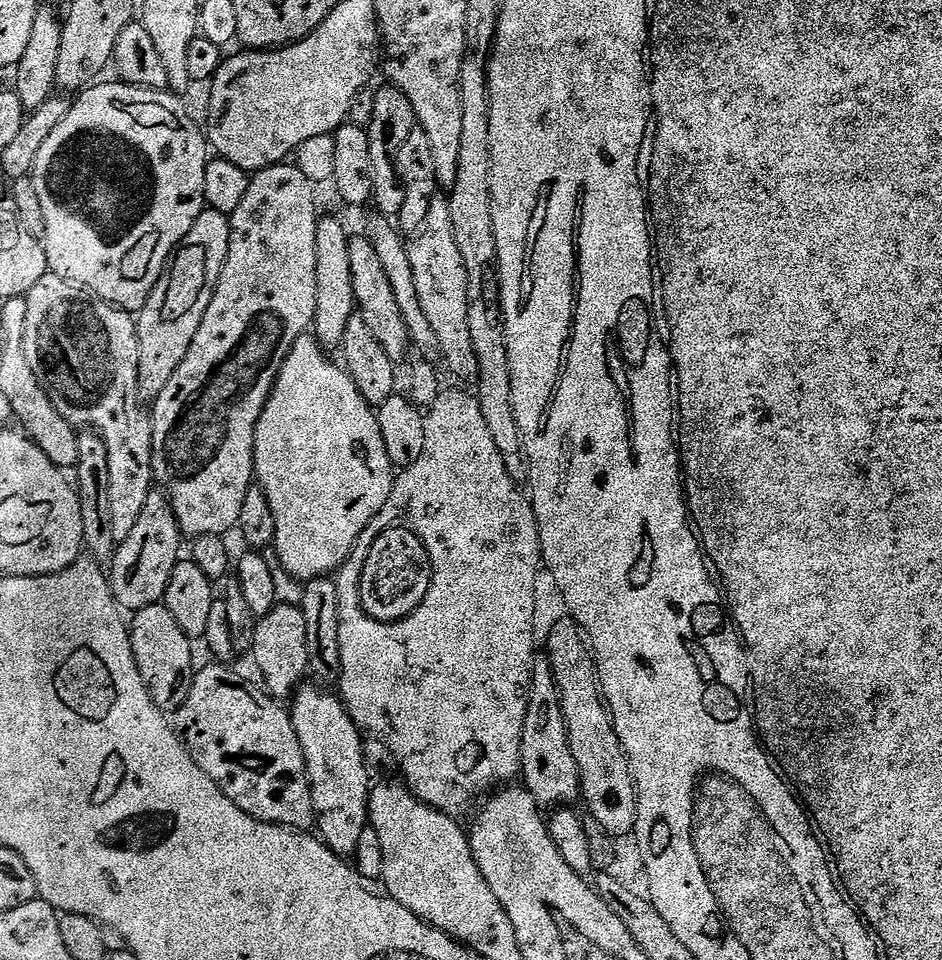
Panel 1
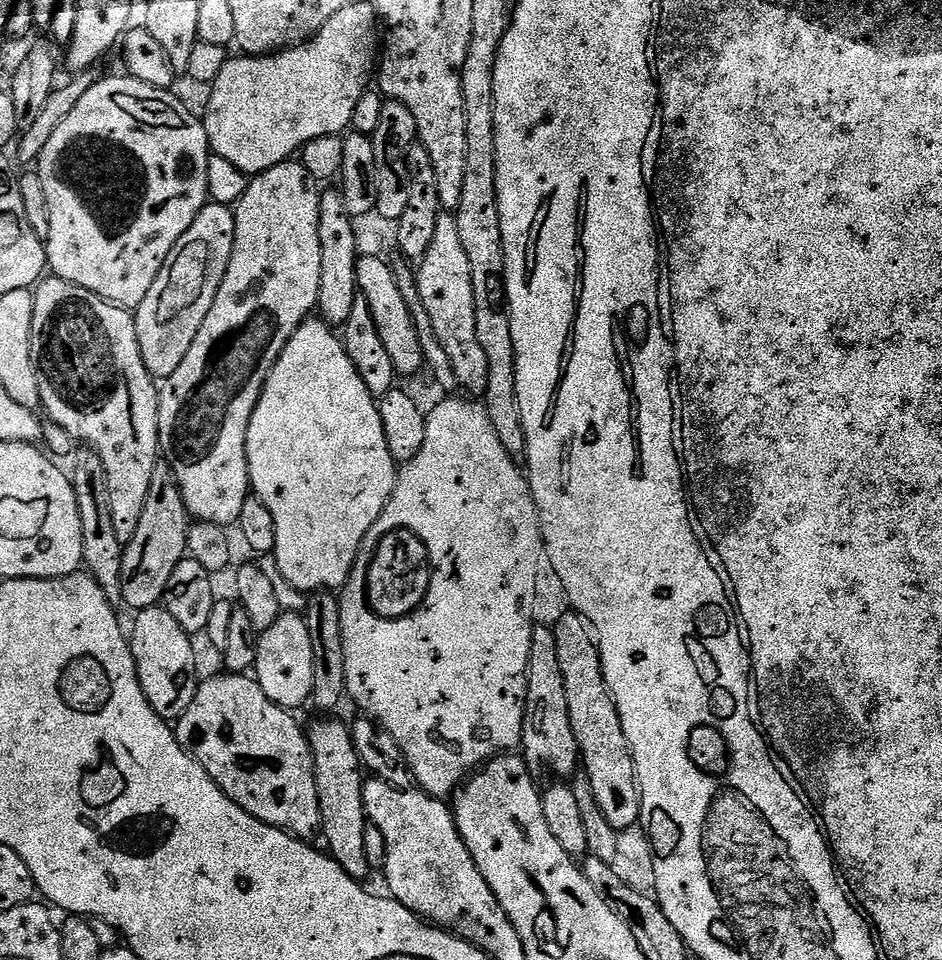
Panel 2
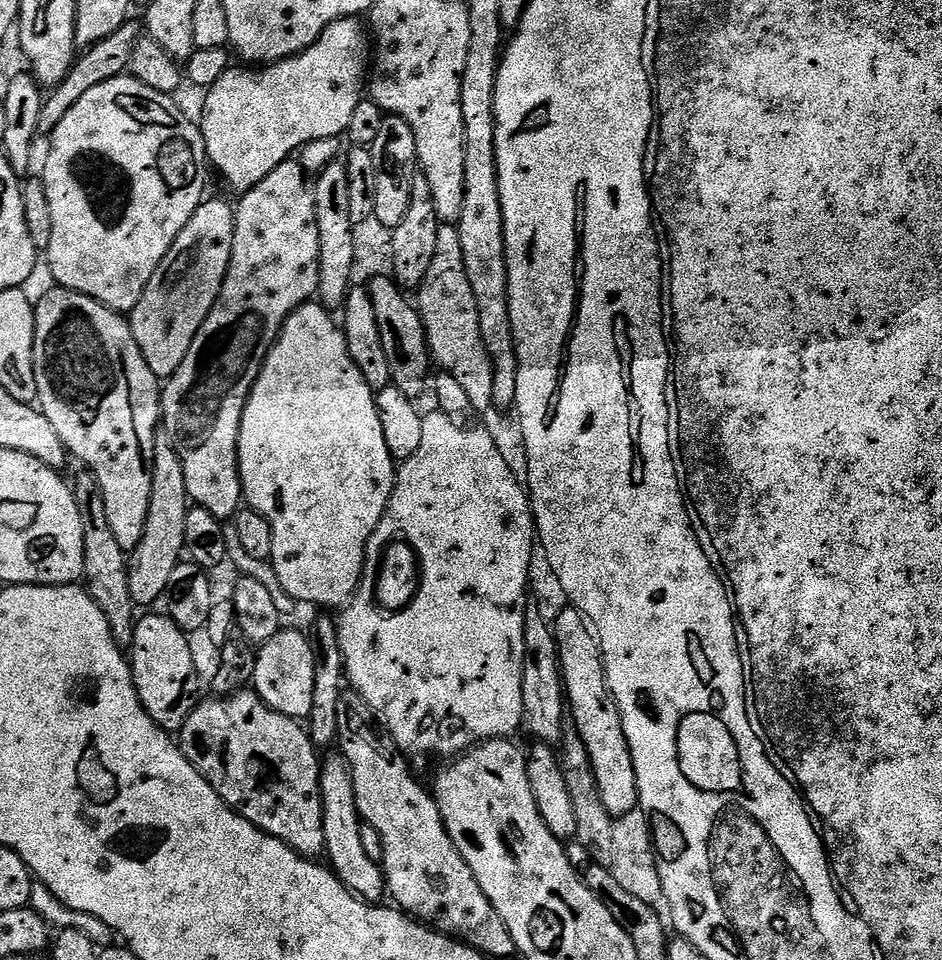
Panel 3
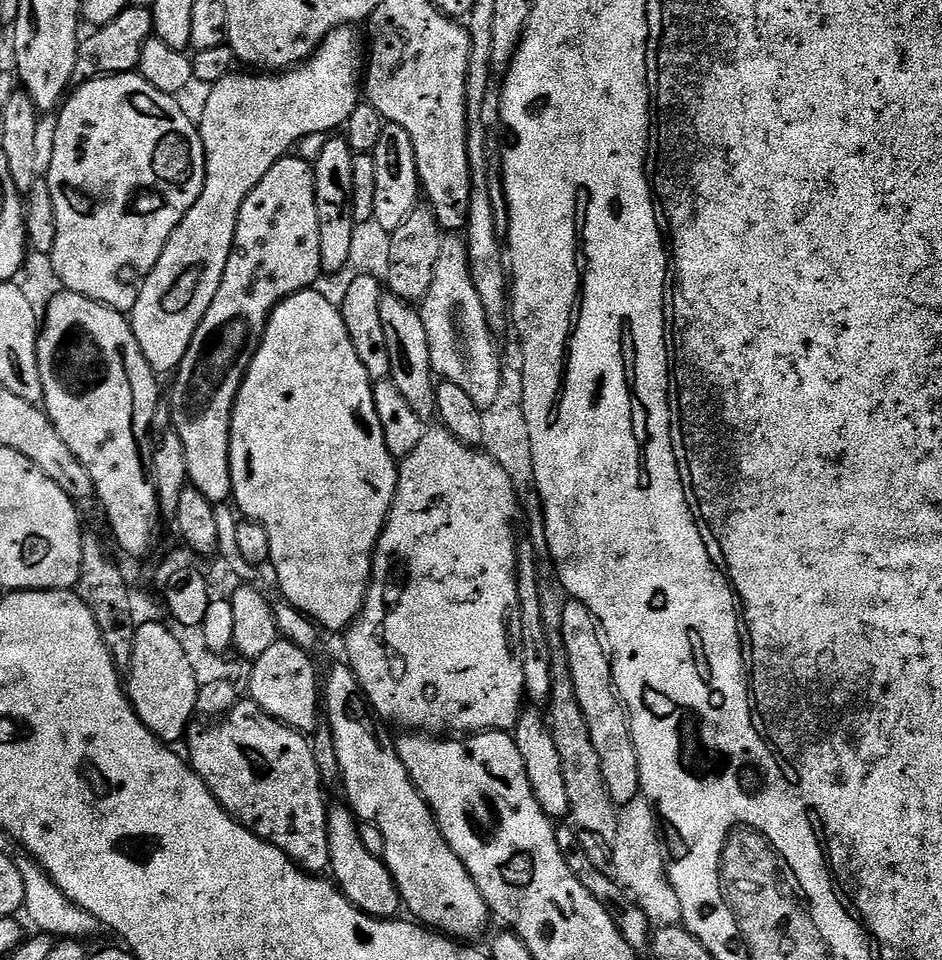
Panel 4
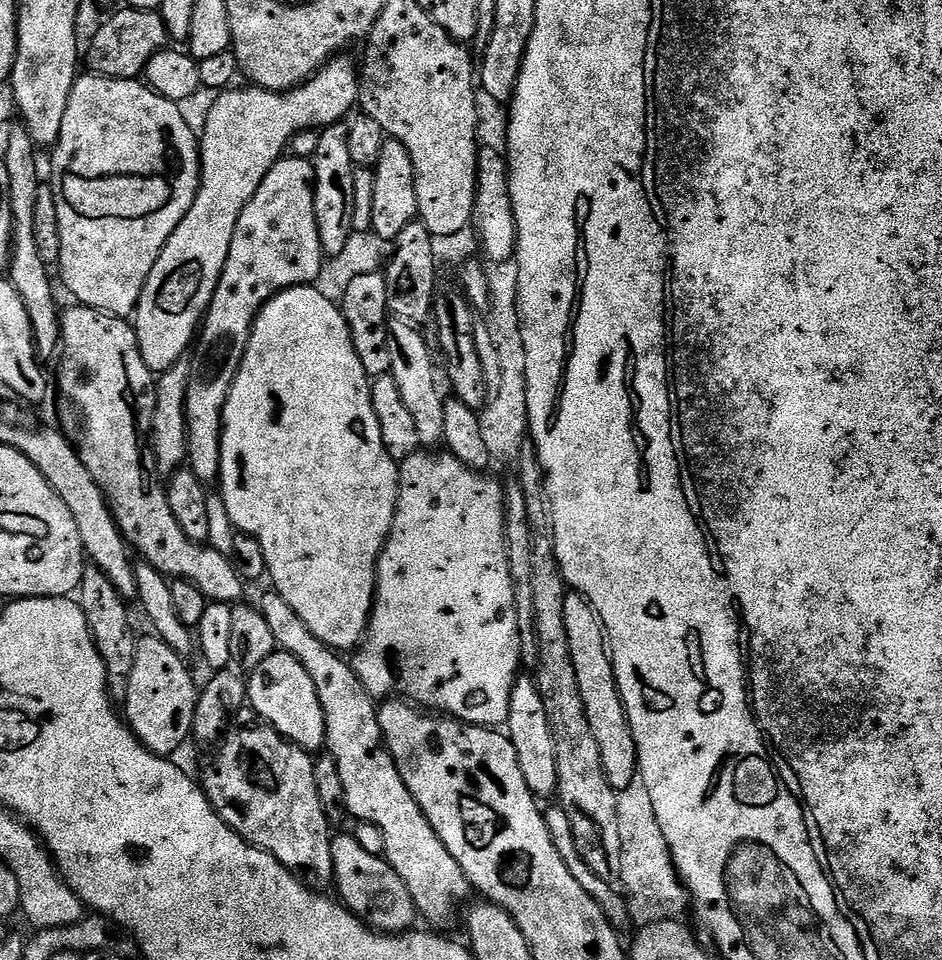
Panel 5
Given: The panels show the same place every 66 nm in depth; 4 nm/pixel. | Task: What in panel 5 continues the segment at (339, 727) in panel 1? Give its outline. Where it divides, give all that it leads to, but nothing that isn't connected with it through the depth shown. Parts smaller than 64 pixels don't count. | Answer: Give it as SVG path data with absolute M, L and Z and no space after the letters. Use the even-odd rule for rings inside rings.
M354 834L348 836L333 835L332 857L334 858L334 888L340 891L339 903L368 925L369 928L385 934L403 934L413 927L418 920L418 913L414 902L410 898L410 890L406 890L406 882L398 878L398 874L388 865L383 856L369 854L358 842Z

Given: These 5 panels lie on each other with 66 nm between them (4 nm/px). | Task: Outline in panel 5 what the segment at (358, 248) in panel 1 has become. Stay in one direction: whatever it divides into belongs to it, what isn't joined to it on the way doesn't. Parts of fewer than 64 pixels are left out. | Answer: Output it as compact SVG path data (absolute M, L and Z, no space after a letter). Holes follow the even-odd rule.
M397 318L389 319L390 354L392 370L390 375L398 382L398 391L402 393L402 402L410 409L414 422L418 425L418 438L421 445L436 446L444 439L444 400L436 393L436 368L432 365L432 352L424 341L424 336L415 323Z

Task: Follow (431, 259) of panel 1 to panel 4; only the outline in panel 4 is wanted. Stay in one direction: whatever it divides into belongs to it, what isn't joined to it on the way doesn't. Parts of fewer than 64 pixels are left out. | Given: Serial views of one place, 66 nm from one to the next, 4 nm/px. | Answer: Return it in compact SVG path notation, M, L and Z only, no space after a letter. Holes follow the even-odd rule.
M448 238L441 243L438 266L434 266L434 282L419 305L422 326L426 326L426 342L430 342L433 373L441 381L462 386L480 412L489 410L498 399L502 385L502 352L496 349L494 333L486 322L486 310L478 299L478 290L470 278L468 245L463 239Z

